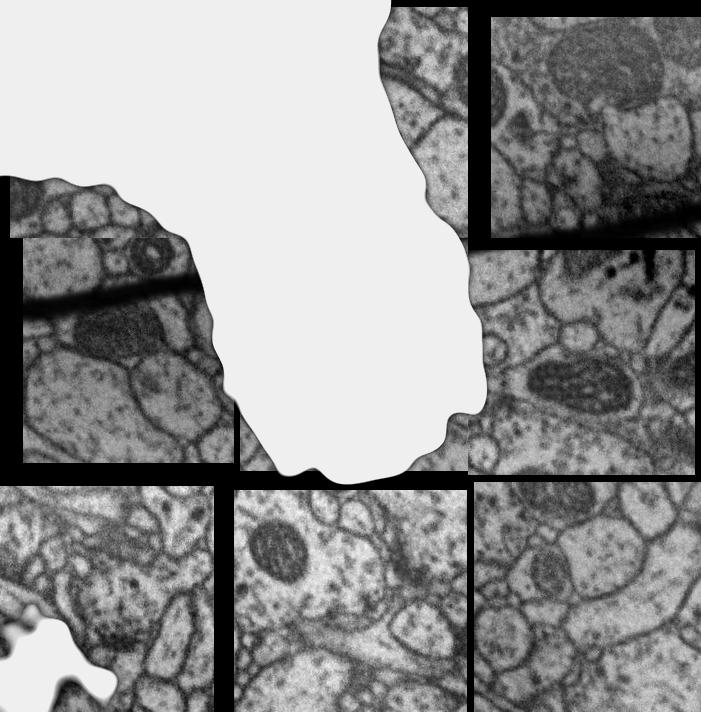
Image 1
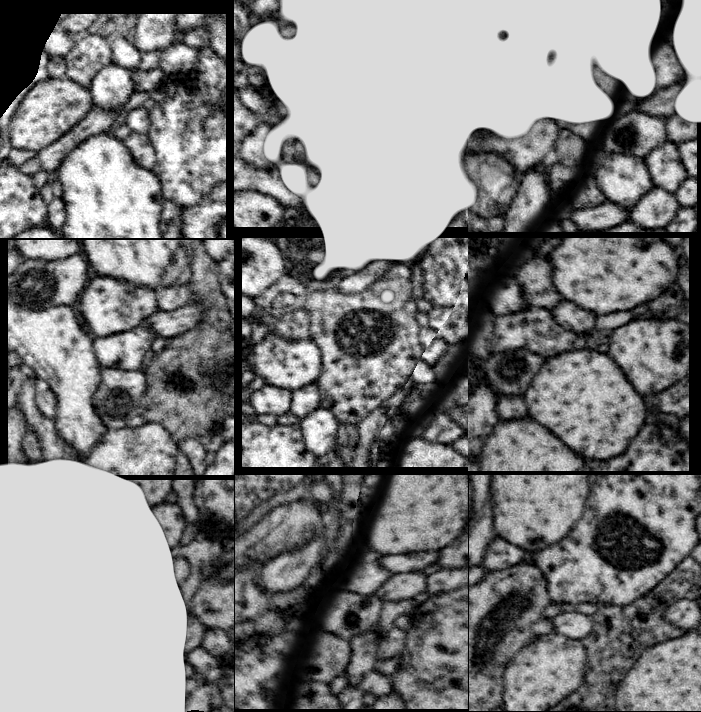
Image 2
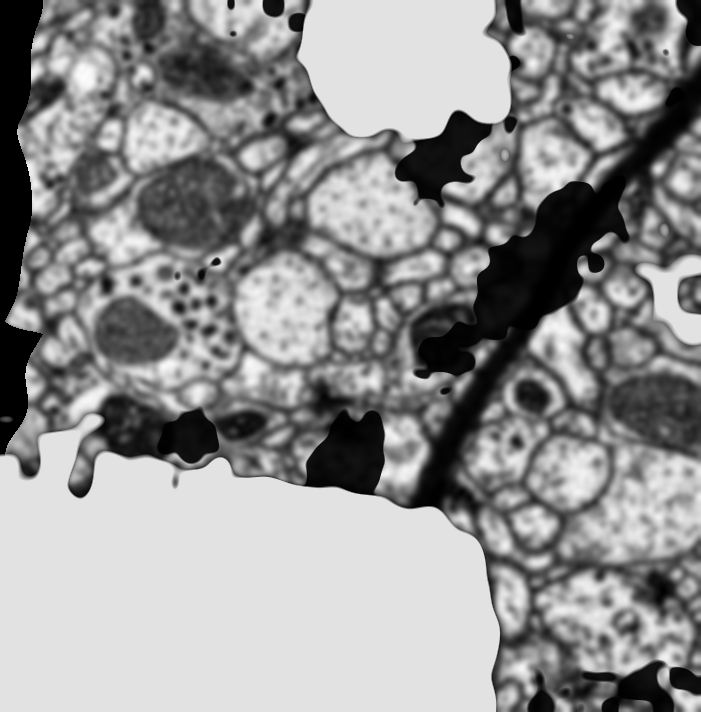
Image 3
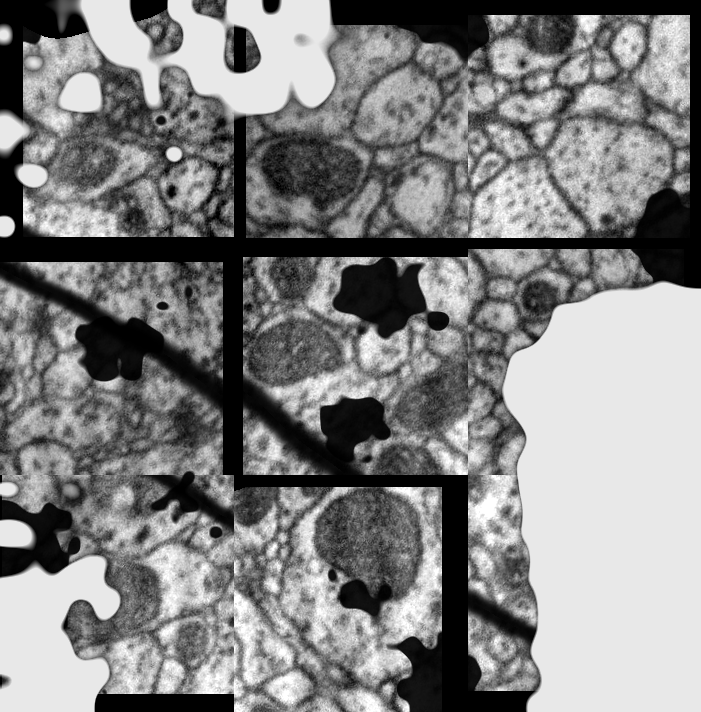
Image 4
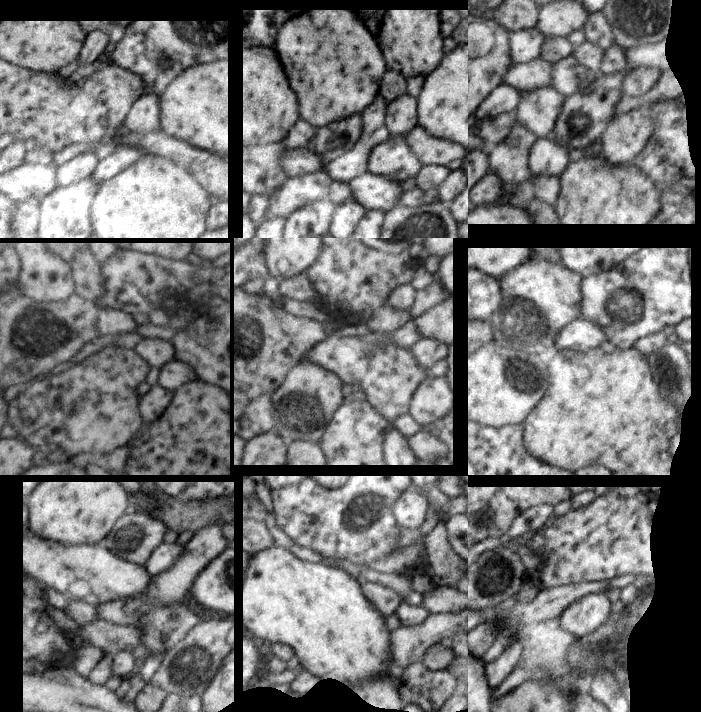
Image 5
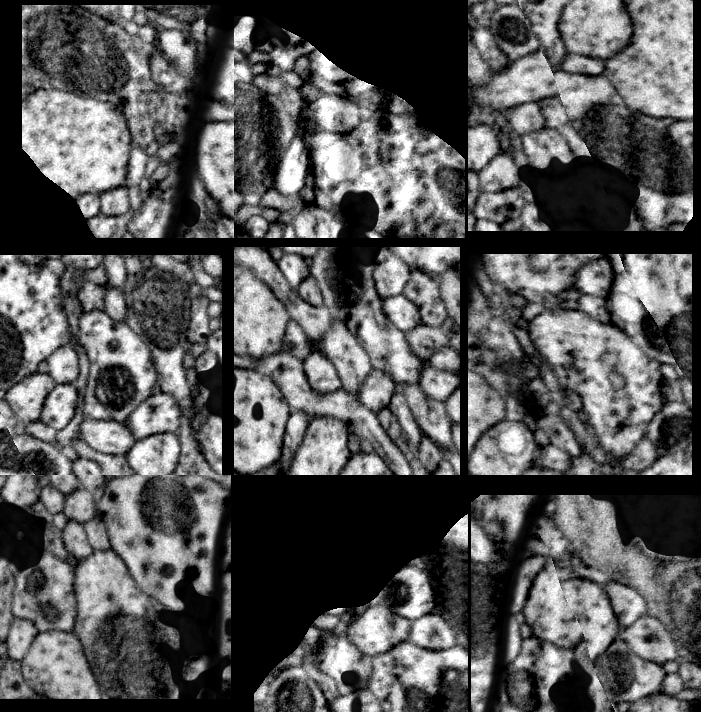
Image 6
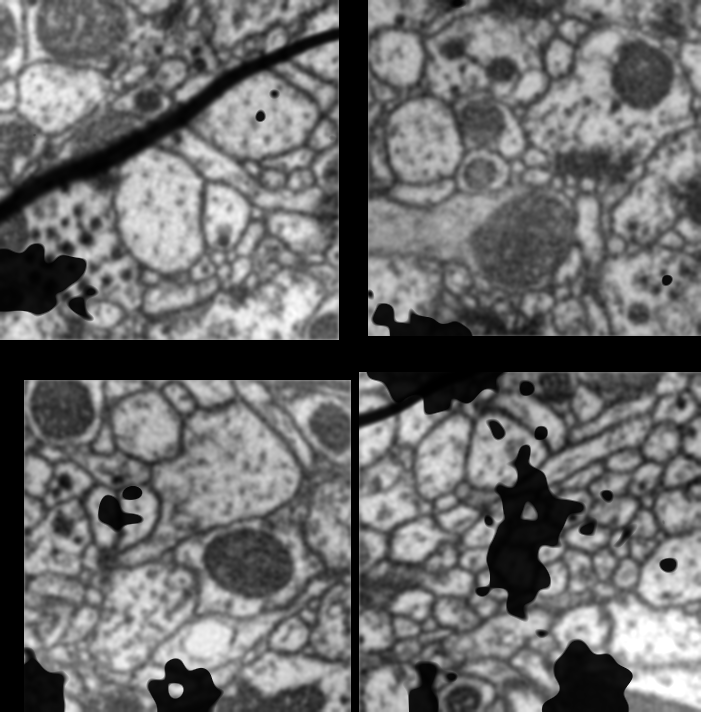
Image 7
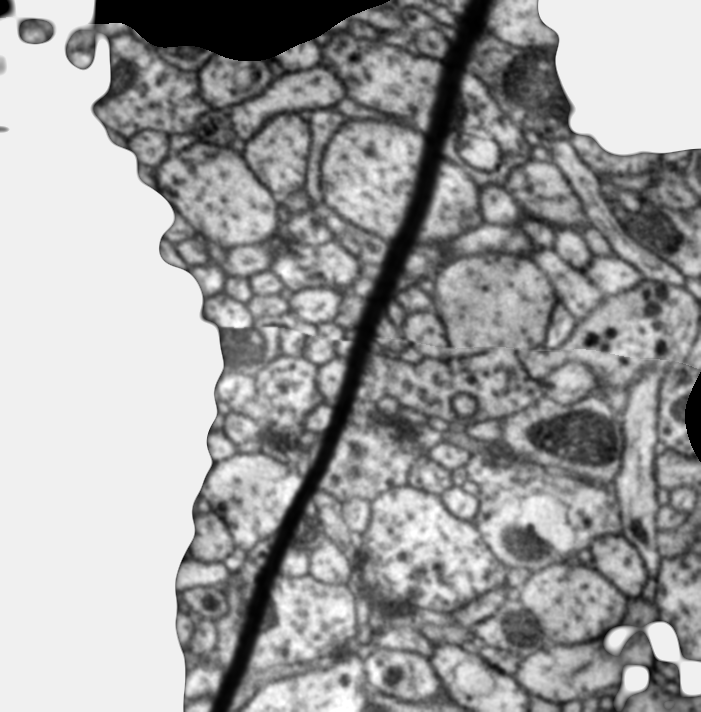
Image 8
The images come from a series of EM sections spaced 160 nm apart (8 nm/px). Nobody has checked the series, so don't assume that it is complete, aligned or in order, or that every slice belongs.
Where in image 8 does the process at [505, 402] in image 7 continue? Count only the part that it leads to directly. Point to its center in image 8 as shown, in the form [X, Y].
[314, 90]

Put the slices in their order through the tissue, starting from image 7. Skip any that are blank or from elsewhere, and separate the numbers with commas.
7, 6, 3, 4, 1, 8, 5, 2

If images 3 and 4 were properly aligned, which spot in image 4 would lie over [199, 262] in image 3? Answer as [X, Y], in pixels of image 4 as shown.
[90, 544]

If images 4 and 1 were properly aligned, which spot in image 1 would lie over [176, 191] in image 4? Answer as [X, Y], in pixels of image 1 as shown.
[408, 626]

